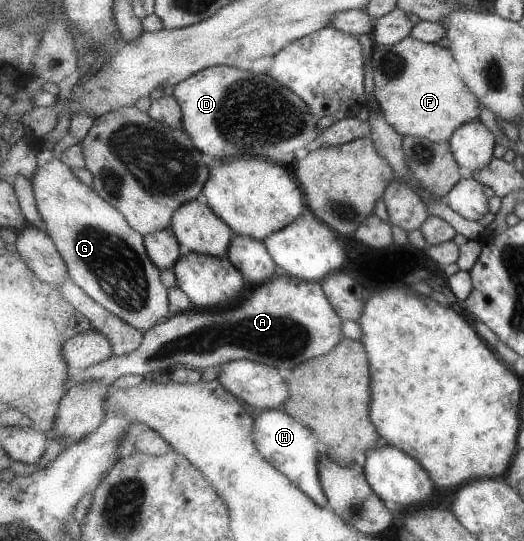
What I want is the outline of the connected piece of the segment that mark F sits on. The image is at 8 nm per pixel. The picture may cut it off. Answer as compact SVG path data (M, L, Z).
M409 35L393 46L376 45L370 64L375 84L373 94L379 100L385 120L402 136L419 136L433 142L450 142L455 130L471 120L479 120L481 116L481 103L467 88L450 48L426 43Z

